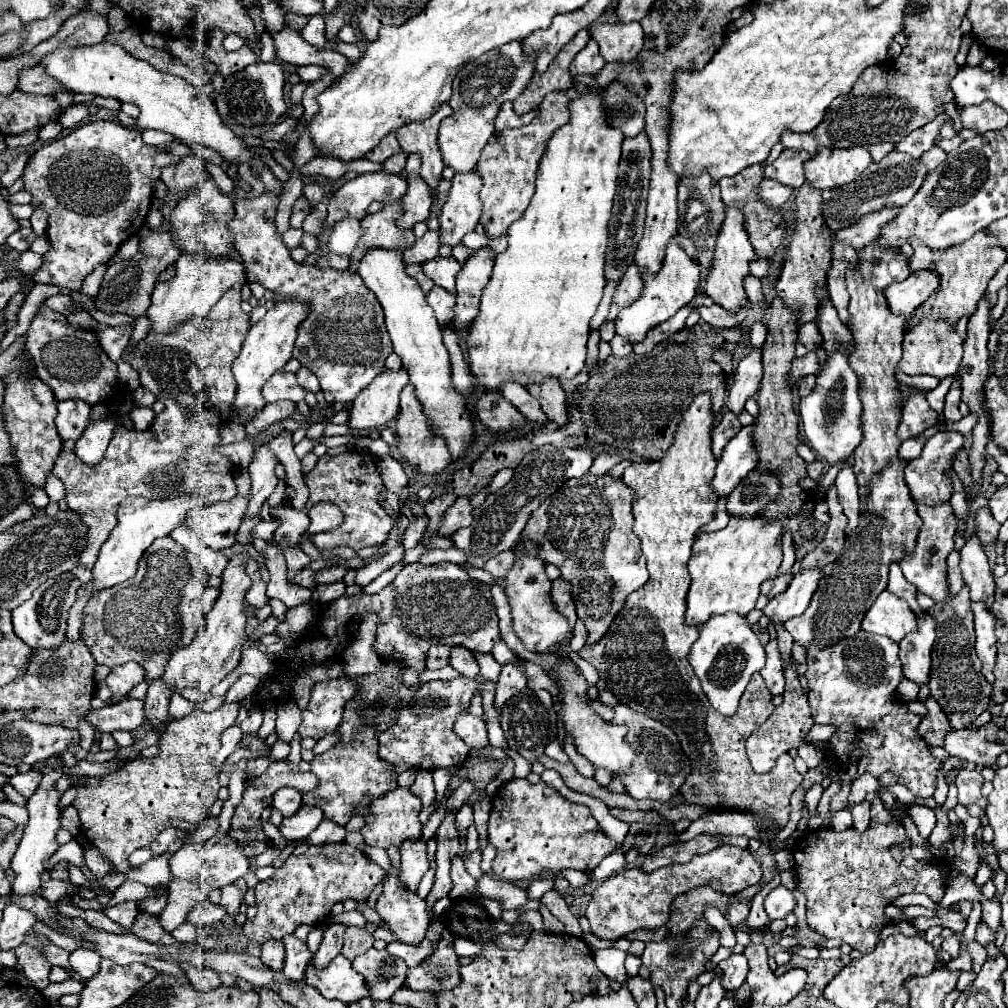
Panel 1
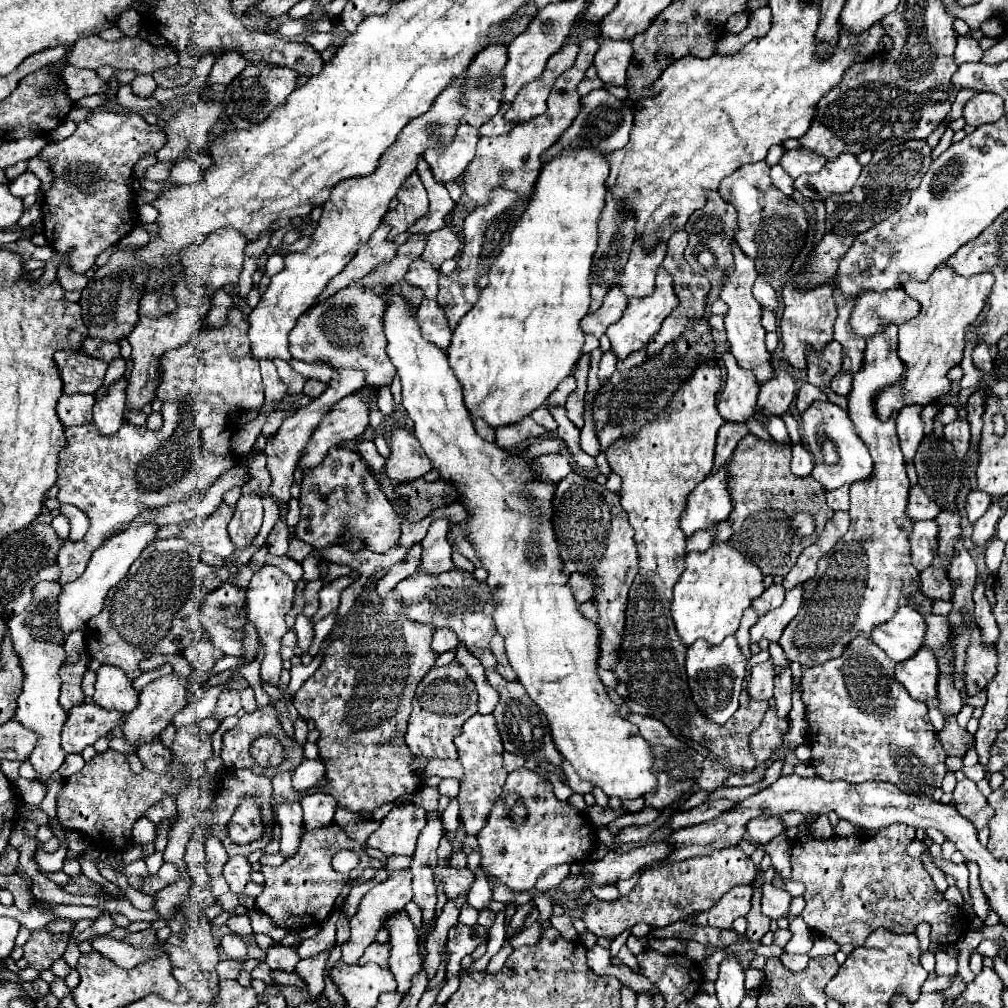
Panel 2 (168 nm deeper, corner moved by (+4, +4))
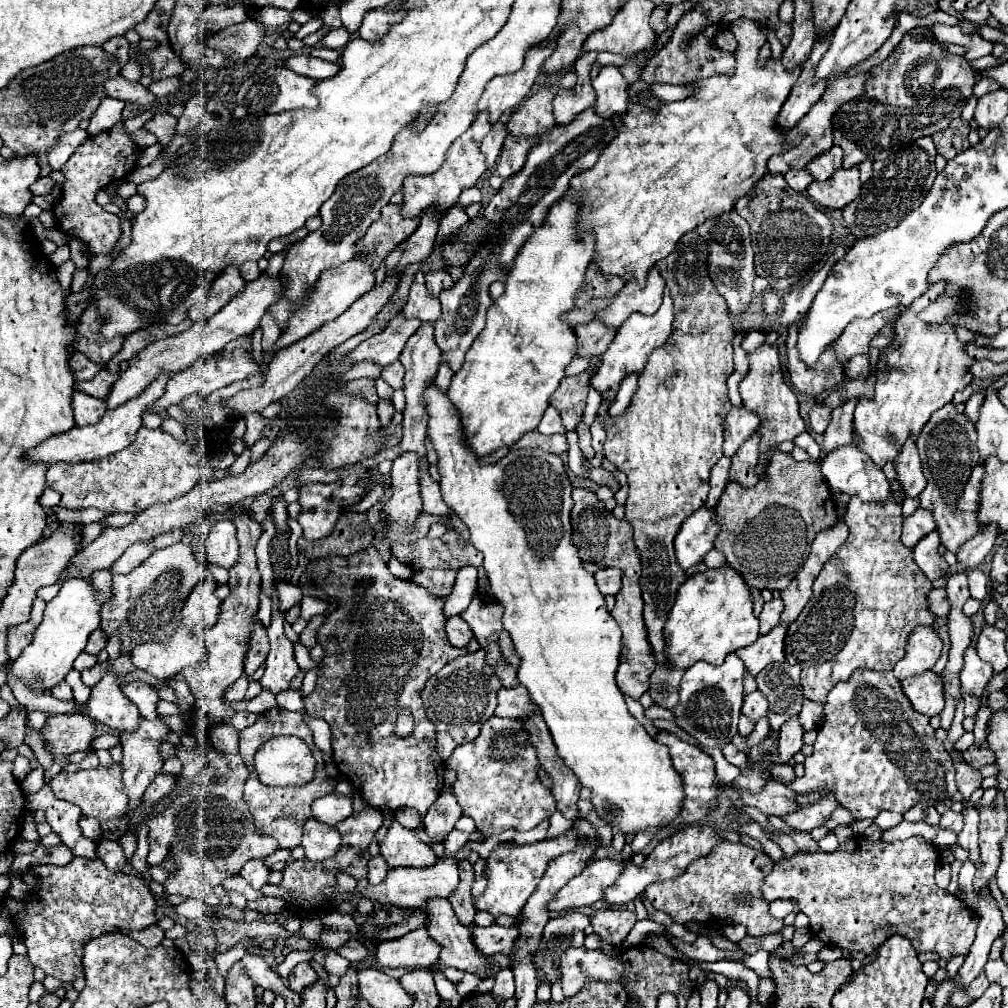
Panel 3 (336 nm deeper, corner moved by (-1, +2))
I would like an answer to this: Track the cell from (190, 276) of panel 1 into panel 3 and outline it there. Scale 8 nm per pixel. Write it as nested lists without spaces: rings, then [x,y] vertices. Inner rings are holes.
[[[161,372],[161,374],[143,390],[143,394],[139,394],[139,396],[133,398],[133,400],[129,400],[127,404],[121,404],[121,406],[115,408],[115,410],[107,410],[105,416],[103,416],[97,424],[93,424],[93,426],[83,426],[83,428],[75,426],[71,432],[63,432],[63,434],[59,434],[59,436],[51,436],[51,438],[47,438],[43,444],[35,446],[35,448],[27,454],[27,458],[39,460],[39,462],[45,462],[45,464],[53,464],[53,462],[59,462],[59,460],[63,460],[63,462],[87,462],[87,460],[97,460],[97,458],[103,458],[103,456],[107,456],[107,454],[111,454],[111,452],[119,452],[119,450],[127,448],[127,446],[135,440],[135,434],[137,434],[137,430],[141,428],[141,424],[143,424],[143,422],[141,422],[141,416],[143,416],[145,412],[149,412],[151,404],[155,404],[155,402],[163,396],[165,384],[167,384],[167,380],[169,380],[171,376],[173,376],[171,372]]]

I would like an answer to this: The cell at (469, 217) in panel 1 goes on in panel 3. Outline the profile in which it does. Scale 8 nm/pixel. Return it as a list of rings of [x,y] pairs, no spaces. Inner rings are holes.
[[[429,268],[429,272],[425,272],[425,280],[427,280],[427,288],[433,296],[437,296],[443,288],[451,288],[451,276],[447,272],[447,268]]]

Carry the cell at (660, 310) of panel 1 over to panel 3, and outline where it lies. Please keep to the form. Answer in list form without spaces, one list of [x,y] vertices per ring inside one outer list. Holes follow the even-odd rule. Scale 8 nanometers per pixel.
[[[665,290],[663,304],[661,304],[661,308],[655,314],[651,314],[651,316],[631,314],[619,326],[615,340],[609,344],[609,348],[603,354],[603,360],[601,360],[601,366],[599,366],[597,374],[591,378],[591,384],[601,392],[603,400],[613,398],[617,394],[619,382],[621,382],[621,378],[625,374],[629,374],[629,372],[641,372],[645,368],[647,358],[651,356],[651,352],[657,350],[659,346],[663,346],[667,342],[667,338],[671,334],[671,322],[673,322],[673,300],[671,300],[669,292]]]

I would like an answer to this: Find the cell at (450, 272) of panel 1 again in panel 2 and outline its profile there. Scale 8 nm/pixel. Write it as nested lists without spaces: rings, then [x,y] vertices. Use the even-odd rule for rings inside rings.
[[[416,258],[412,264],[410,264],[410,270],[406,272],[404,280],[410,284],[410,286],[416,286],[424,292],[426,298],[436,298],[438,294],[438,270],[432,268],[432,264]]]

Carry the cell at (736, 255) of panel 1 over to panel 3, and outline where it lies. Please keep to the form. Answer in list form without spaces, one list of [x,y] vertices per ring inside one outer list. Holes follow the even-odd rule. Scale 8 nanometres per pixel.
[[[763,342],[755,352],[747,354],[747,360],[749,360],[749,372],[741,380],[739,392],[741,392],[741,398],[743,398],[743,406],[747,410],[753,410],[761,418],[763,444],[761,444],[761,458],[759,460],[761,460],[761,464],[765,464],[763,452],[769,450],[769,448],[775,450],[775,446],[779,442],[793,440],[795,436],[805,432],[805,422],[803,422],[803,418],[799,414],[799,402],[797,402],[791,386],[785,384],[777,348],[767,344],[767,342]]]

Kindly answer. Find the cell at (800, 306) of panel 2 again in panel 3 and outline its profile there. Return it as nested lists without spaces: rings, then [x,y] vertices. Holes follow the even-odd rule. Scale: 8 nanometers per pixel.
[[[803,322],[791,324],[789,334],[787,334],[789,380],[797,390],[811,394],[811,396],[819,396],[843,380],[843,368],[841,368],[841,362],[837,360],[833,346],[827,346],[825,352],[819,356],[819,360],[813,366],[803,364],[803,360],[799,358],[799,352],[797,352],[797,336],[799,336],[801,326],[803,326]]]

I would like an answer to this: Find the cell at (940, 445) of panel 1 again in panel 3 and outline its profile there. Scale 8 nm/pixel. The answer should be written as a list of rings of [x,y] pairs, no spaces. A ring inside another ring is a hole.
[[[917,508],[911,516],[907,516],[903,520],[903,534],[901,534],[901,542],[909,548],[913,548],[925,534],[929,534],[931,530],[935,530],[935,518],[927,508]]]

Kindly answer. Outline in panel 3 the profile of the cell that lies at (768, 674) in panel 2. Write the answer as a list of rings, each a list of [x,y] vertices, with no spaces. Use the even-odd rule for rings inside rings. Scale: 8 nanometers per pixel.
[[[755,690],[749,696],[745,696],[745,704],[743,704],[743,714],[747,714],[749,718],[757,720],[761,716],[765,716],[769,712],[769,704],[767,698],[763,696],[763,692]]]

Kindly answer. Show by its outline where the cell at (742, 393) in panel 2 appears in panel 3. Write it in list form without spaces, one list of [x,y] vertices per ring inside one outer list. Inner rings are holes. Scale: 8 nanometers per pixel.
[[[733,406],[725,418],[725,444],[723,444],[725,456],[735,456],[743,440],[747,440],[747,436],[751,436],[751,432],[755,432],[757,426],[759,426],[757,414],[753,414],[745,406]]]

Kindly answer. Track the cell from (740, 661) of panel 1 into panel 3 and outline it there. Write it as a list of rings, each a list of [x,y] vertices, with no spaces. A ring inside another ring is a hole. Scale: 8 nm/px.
[[[731,652],[721,666],[711,666],[709,662],[695,662],[687,668],[681,690],[679,706],[673,710],[677,716],[677,726],[695,736],[705,748],[723,748],[737,734],[737,720],[743,706],[743,672],[745,666],[741,658]]]

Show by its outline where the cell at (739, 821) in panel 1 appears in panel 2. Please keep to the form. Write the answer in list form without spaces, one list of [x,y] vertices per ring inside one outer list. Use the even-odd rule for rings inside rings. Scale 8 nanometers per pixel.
[[[770,816],[770,818],[754,818],[748,822],[748,832],[752,836],[752,842],[766,844],[774,836],[784,832],[784,824],[780,816]]]

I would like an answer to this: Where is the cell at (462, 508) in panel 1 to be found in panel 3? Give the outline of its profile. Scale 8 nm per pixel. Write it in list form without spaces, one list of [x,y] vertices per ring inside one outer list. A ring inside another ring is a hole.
[[[421,568],[417,574],[413,574],[413,582],[419,586],[425,586],[429,592],[433,592],[435,596],[445,598],[449,594],[449,590],[453,588],[457,570],[453,568]]]

